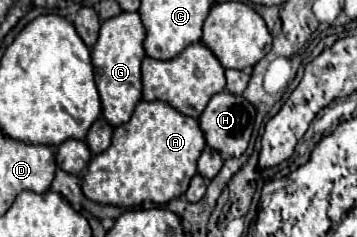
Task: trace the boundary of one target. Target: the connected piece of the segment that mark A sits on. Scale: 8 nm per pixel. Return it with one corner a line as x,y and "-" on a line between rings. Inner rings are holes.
139,101
131,119
115,127
109,149
89,161
81,191
87,199
101,205
127,209
145,201
165,205
187,191
203,149
205,143
197,119
181,115
163,101

